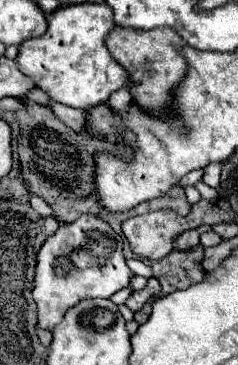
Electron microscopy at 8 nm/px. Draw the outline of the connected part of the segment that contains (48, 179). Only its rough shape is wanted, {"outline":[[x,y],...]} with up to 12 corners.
{"outline":[[46,106],[16,112],[22,174],[64,222],[100,216],[114,232],[136,214],[188,214],[184,188],[110,214],[94,200],[98,150]]}

